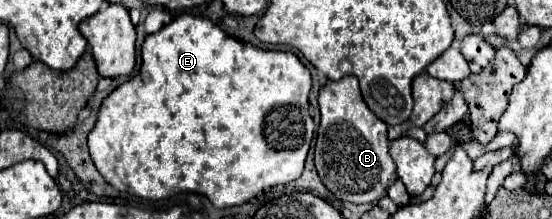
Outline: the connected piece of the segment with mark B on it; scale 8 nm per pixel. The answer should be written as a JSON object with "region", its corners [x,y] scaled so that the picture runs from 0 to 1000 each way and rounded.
{"region":[[[623,347],[612,374],[594,365],[580,420],[576,475],[583,557],[572,630],[569,749],[583,840],[620,922],[685,922],[717,813],[717,749],[703,694],[703,575],[685,530],[678,530],[656,457],[645,347]]]}

